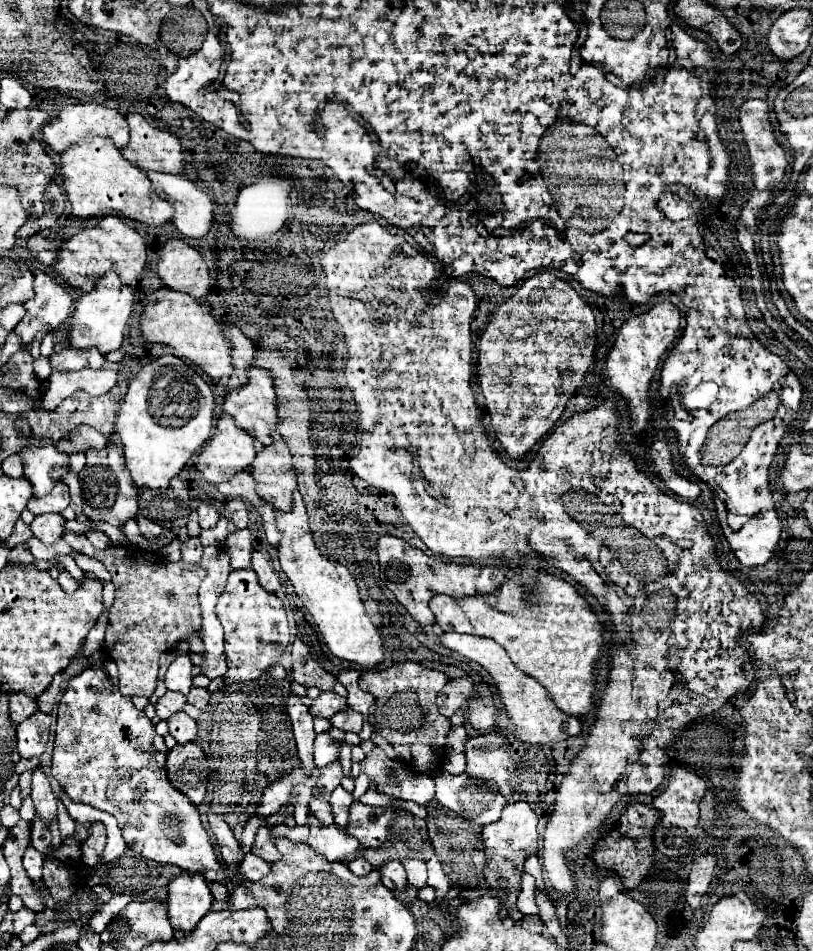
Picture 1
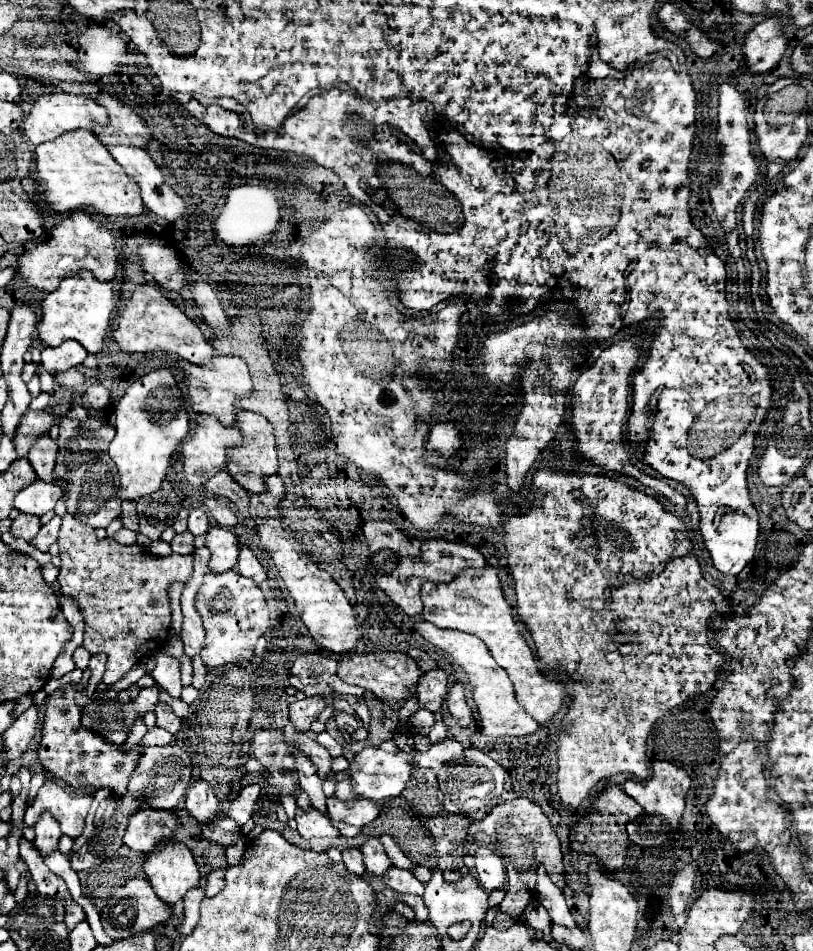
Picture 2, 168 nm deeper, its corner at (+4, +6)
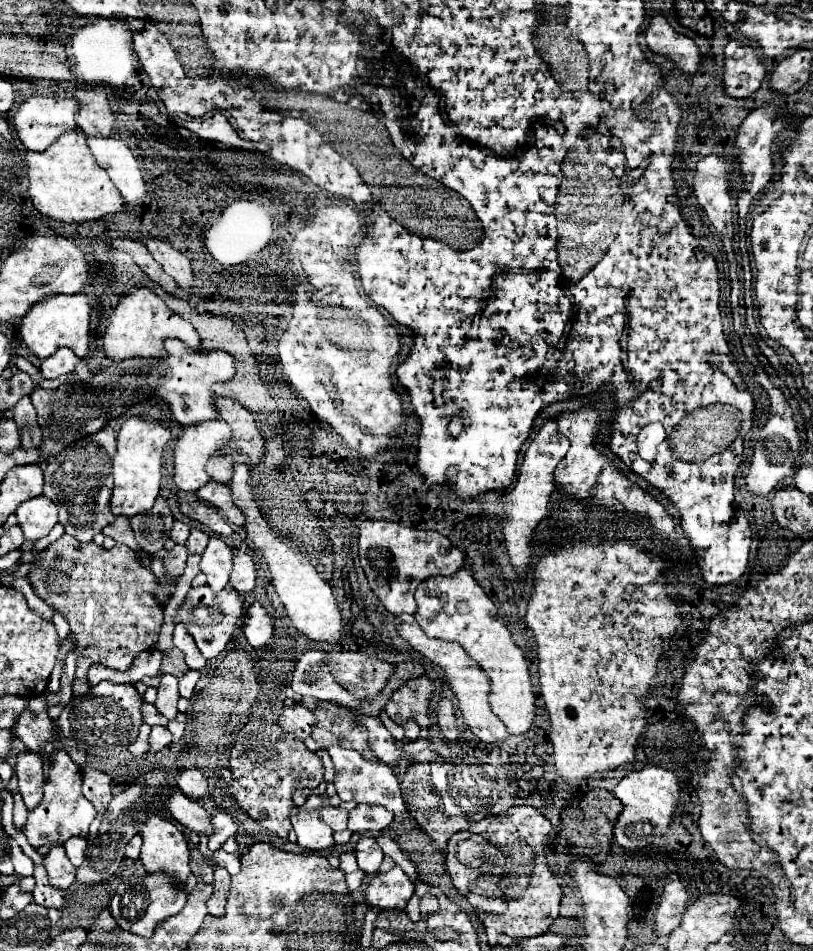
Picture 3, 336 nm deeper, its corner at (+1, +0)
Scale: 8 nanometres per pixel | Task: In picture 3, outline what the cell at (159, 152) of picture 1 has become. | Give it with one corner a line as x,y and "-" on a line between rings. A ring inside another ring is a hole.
94,88
82,94
75,121
86,136
110,138
116,134
114,130
116,112
112,110
104,88

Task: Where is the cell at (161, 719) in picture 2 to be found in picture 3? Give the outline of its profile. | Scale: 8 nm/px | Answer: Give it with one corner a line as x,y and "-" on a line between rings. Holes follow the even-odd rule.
144,702
144,706
142,706
142,712
144,712
144,722
146,724
150,724
150,726
168,726
168,720
156,710
156,706
154,704
148,704
148,702

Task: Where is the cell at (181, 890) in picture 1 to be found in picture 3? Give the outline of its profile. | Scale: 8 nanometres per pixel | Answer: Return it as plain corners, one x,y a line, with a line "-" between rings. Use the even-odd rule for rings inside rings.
150,814
138,828
138,834
142,836
140,862
146,872
164,872
178,884
186,884
190,876
190,850
176,824
160,818
158,814

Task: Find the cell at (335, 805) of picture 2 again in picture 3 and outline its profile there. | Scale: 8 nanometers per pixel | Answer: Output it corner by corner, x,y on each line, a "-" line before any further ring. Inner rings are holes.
358,804
348,816
348,830
350,832
364,832
364,830
384,830
392,822
392,812
384,810
384,806
372,804

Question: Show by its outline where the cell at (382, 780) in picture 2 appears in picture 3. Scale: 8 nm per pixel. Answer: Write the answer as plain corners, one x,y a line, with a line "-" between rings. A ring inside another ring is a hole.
330,746
328,754
334,760
334,768
336,768
334,786
336,786
336,792
342,800
380,804
380,806
388,808
390,812
402,812
406,808
404,800
402,800
400,780
396,778
394,770
388,764
384,764
380,760
366,760
356,750
346,750
340,746

